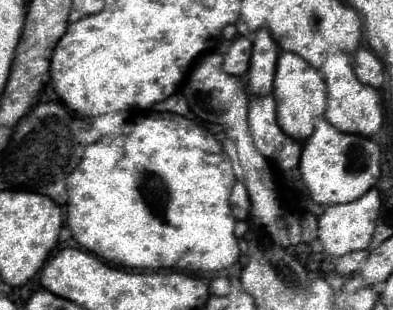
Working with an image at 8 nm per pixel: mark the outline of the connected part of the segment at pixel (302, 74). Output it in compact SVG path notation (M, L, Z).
M282 52L278 60L278 72L274 80L274 98L278 102L278 124L284 134L302 142L306 134L310 134L310 126L314 126L314 118L326 112L326 82L316 68L312 68L302 56L292 52Z

